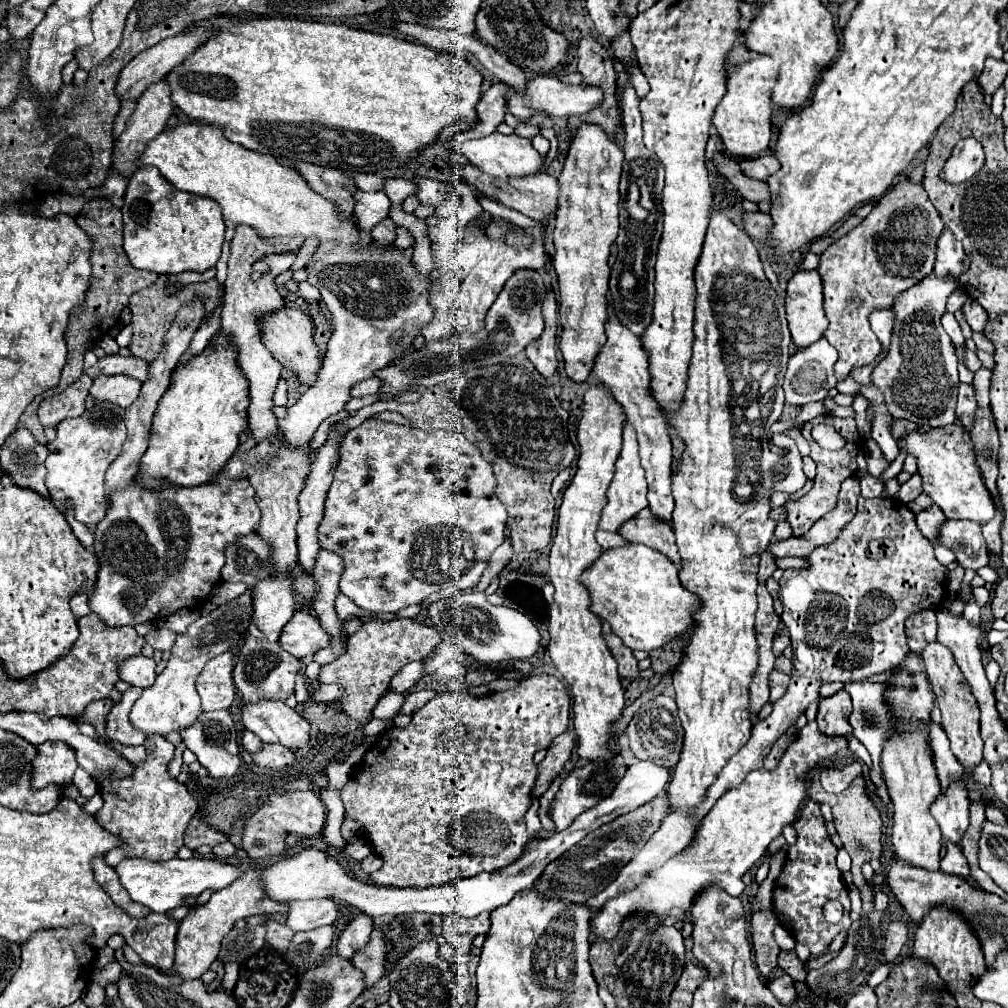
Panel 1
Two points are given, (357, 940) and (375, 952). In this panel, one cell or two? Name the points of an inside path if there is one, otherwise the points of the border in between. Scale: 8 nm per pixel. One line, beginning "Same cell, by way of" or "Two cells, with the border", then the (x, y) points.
Two cells, with the border (352, 960), (353, 956), (356, 955), (357, 952), (364, 951), (364, 949), (367, 947), (372, 931), (374, 929)

